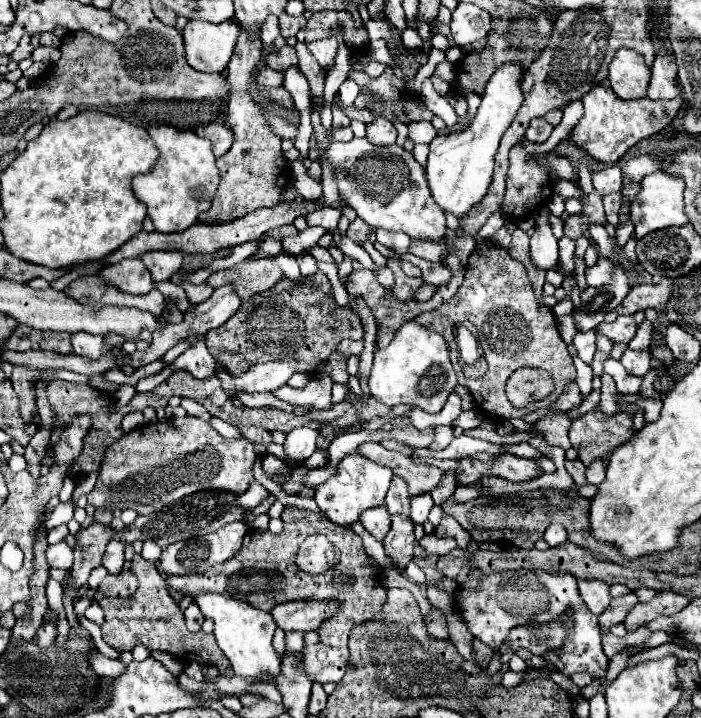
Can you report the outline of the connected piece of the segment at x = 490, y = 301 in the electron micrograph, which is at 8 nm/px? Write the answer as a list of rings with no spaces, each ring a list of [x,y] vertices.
[[[482,241],[476,245],[474,253],[468,259],[464,281],[458,287],[458,293],[450,301],[442,303],[442,307],[438,307],[430,313],[422,313],[414,321],[430,331],[440,333],[452,351],[452,331],[450,329],[454,329],[454,325],[458,325],[466,319],[478,329],[478,343],[484,347],[488,371],[480,379],[466,379],[460,367],[454,367],[454,369],[458,373],[458,383],[472,393],[476,409],[480,413],[490,415],[490,417],[514,415],[514,407],[506,399],[504,385],[506,385],[506,379],[518,367],[546,369],[552,375],[554,387],[556,387],[552,391],[552,395],[548,395],[546,399],[518,409],[518,411],[522,411],[522,415],[532,413],[538,407],[552,405],[564,391],[564,385],[568,381],[576,379],[576,369],[572,365],[572,357],[556,329],[556,319],[552,315],[552,309],[548,305],[538,303],[538,299],[534,297],[534,289],[526,275],[524,265],[520,261],[512,259],[508,249],[494,245],[492,241]]]

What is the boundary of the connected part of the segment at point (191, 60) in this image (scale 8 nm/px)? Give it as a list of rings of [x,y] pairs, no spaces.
[[[190,21],[182,31],[188,65],[202,73],[222,73],[234,53],[238,33],[240,29],[230,21],[218,25]]]

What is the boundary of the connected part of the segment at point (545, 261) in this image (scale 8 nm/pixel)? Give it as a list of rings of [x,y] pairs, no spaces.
[[[540,207],[534,213],[534,221],[538,223],[538,231],[530,237],[532,261],[542,269],[552,269],[558,263],[558,241],[550,231],[548,207]]]

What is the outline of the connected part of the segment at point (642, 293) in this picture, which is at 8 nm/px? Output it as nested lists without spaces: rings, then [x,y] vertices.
[[[662,279],[658,285],[654,283],[642,283],[642,285],[634,285],[628,293],[628,297],[612,311],[606,313],[604,321],[614,321],[620,315],[634,315],[636,311],[644,311],[648,307],[654,307],[656,311],[660,311],[674,289],[674,281],[672,279]]]

